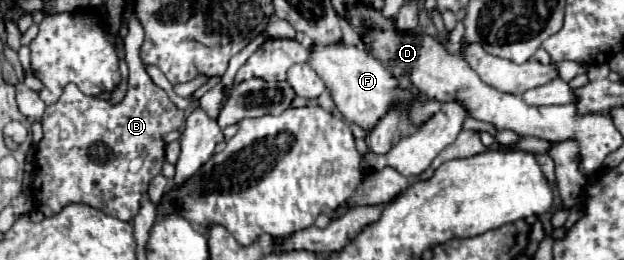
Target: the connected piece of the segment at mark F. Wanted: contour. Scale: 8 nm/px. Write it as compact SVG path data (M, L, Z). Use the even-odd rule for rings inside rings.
M334 43L330 47L314 45L308 63L314 67L314 71L318 71L326 87L330 87L332 99L344 119L360 125L364 131L372 131L392 107L406 109L408 123L416 127L422 127L422 123L426 123L440 109L438 101L420 99L420 95L408 91L392 71L388 71L376 57L372 57L372 53L366 53L360 47L348 47L344 43Z

